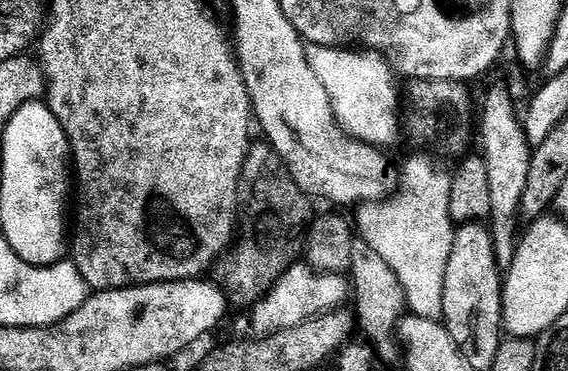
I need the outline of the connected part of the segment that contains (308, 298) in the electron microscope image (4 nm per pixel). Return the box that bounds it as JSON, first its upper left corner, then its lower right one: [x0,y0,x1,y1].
[251,263,350,335]

